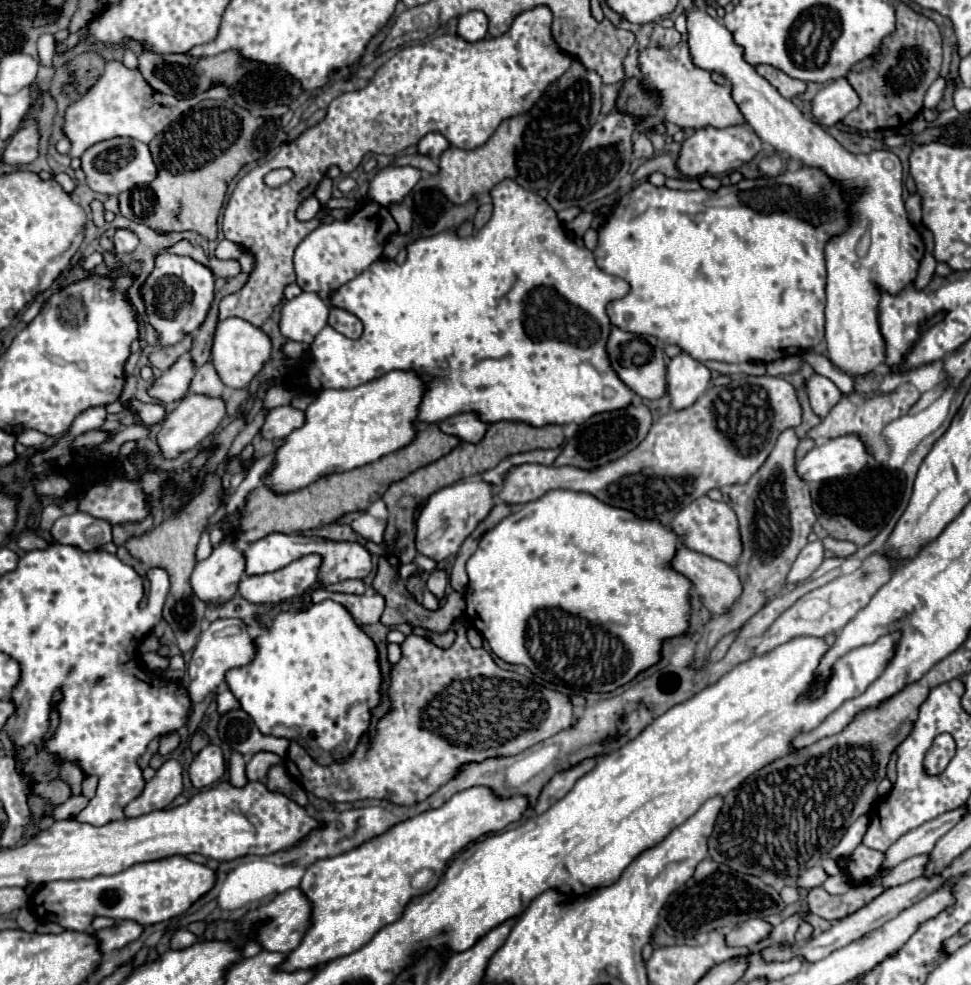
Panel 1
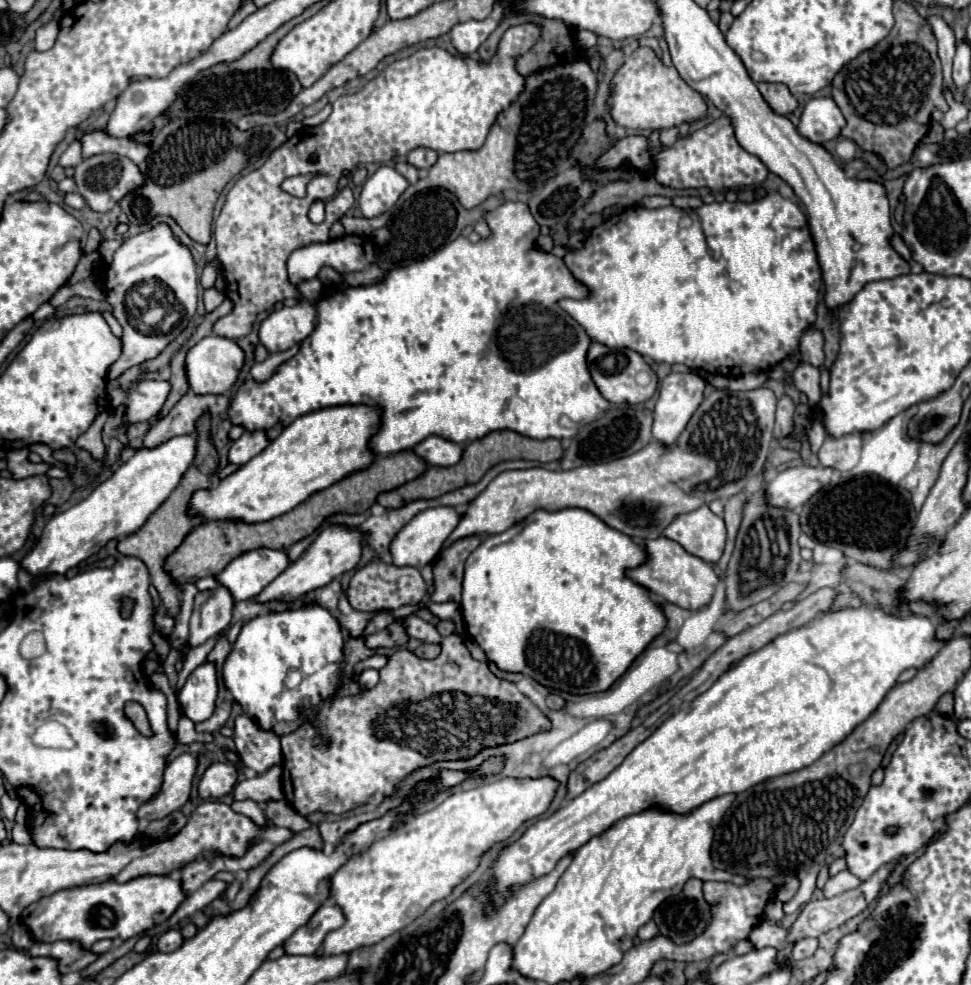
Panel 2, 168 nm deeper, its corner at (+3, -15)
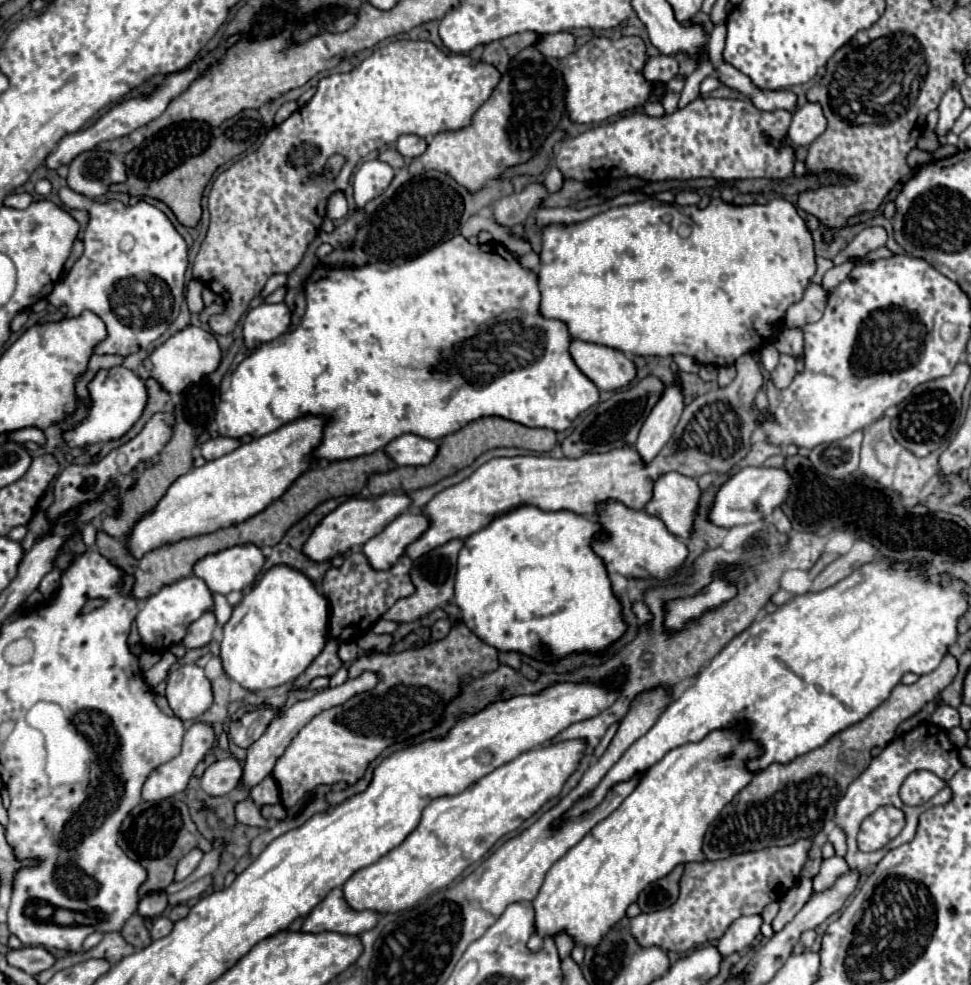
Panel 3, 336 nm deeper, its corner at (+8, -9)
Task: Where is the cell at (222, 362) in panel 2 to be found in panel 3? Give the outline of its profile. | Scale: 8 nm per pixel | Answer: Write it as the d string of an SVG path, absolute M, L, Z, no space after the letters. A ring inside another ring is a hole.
M187 326L179 332L175 332L173 336L169 336L161 346L157 346L139 364L137 374L143 380L155 378L159 382L159 386L163 386L163 390L167 390L167 394L177 394L177 392L185 390L189 384L199 382L201 376L215 372L219 362L221 362L221 348L219 348L215 336L211 332L205 332L203 328Z

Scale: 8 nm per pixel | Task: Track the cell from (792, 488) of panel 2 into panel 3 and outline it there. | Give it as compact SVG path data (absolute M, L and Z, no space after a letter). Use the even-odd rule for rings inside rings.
M741 468L737 470L727 482L723 482L715 494L715 500L709 508L709 522L713 522L715 526L721 526L721 528L733 528L733 526L739 526L739 524L749 524L749 522L759 522L761 518L769 518L773 508L781 506L789 494L789 484L791 484L791 478L789 474L783 470L783 468Z

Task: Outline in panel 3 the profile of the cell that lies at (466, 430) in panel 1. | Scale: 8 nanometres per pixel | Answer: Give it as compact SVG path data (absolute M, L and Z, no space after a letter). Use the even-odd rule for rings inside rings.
M401 434L385 446L385 454L397 466L423 466L437 454L437 444L415 434Z

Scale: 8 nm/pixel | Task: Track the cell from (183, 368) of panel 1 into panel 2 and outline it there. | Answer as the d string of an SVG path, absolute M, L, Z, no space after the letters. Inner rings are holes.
M142 380L128 394L126 422L144 422L154 418L168 398L166 380Z

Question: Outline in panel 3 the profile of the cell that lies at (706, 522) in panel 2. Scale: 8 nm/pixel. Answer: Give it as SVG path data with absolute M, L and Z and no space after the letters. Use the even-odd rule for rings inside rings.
M667 472L655 480L653 498L647 502L645 512L657 516L671 534L689 540L697 502L697 482L679 472Z

